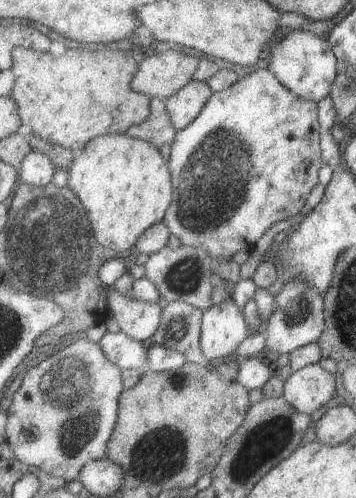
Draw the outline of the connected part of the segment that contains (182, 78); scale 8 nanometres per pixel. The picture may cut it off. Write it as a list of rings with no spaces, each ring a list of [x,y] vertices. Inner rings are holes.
[[[179,49],[154,54],[139,65],[132,87],[152,98],[167,100],[194,79],[200,60]]]

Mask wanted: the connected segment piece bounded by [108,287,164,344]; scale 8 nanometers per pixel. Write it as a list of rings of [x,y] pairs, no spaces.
[[[108,287],[108,300],[112,316],[121,330],[130,337],[149,344],[160,327],[164,308],[152,303],[117,292],[115,287]]]

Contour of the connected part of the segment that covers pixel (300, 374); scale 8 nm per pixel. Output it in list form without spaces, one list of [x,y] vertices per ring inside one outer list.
[[[315,363],[292,373],[286,380],[284,397],[297,410],[319,416],[334,402],[336,380],[336,373]]]

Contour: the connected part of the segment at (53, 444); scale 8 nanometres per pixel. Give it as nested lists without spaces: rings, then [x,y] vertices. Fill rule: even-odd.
[[[79,339],[21,375],[22,384],[7,411],[5,434],[21,462],[69,482],[80,477],[87,463],[108,458],[108,444],[120,417],[120,398],[127,388],[123,369],[111,362],[99,342]]]

